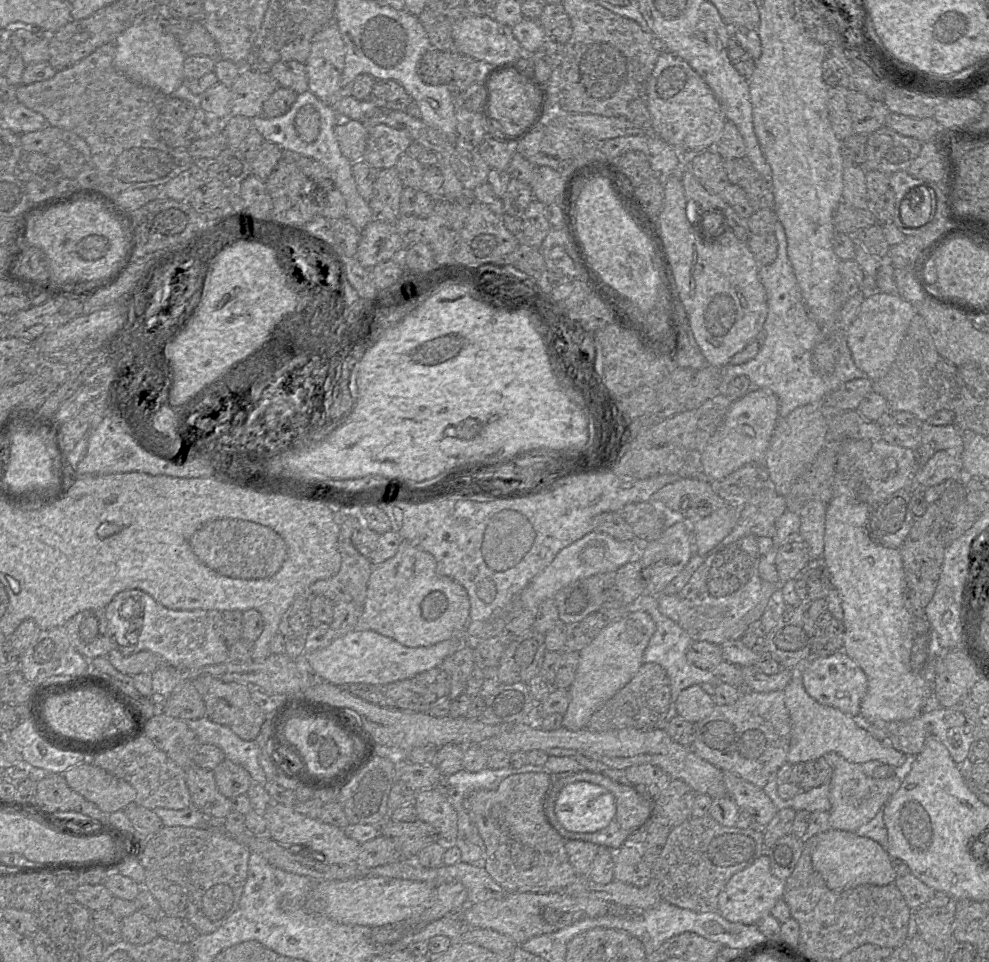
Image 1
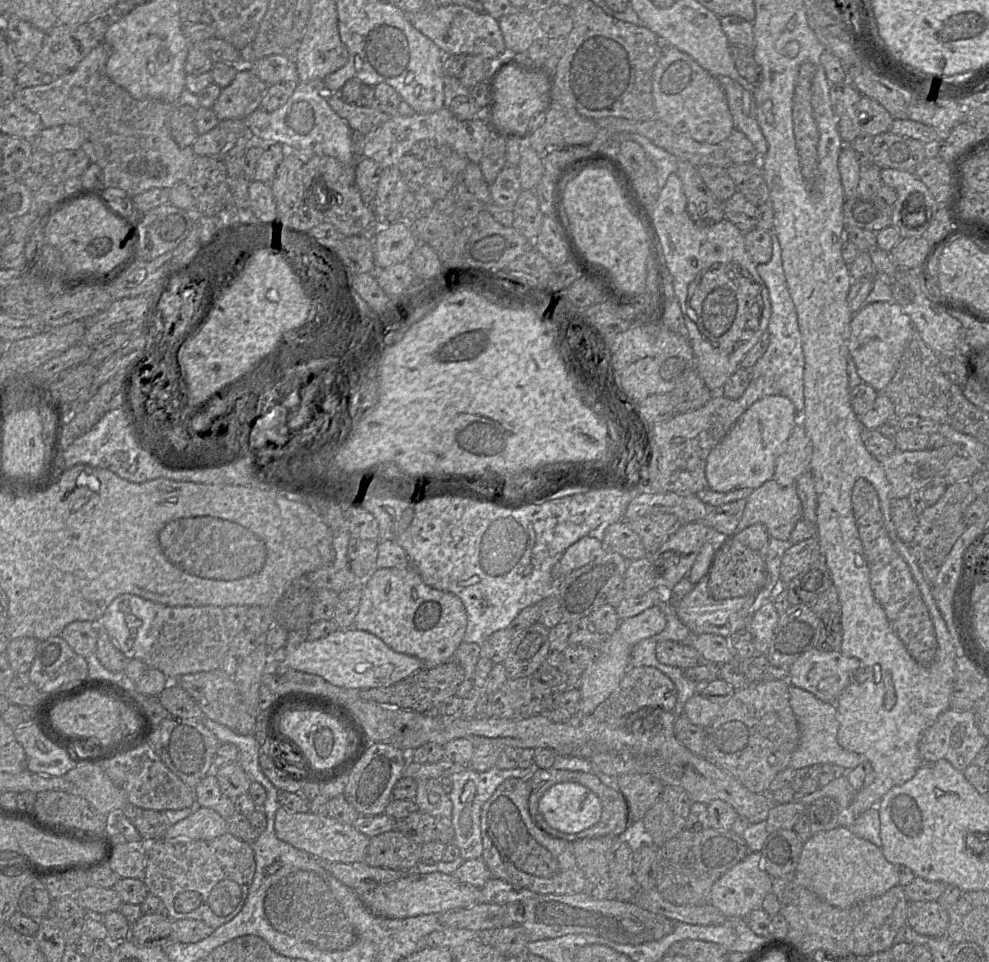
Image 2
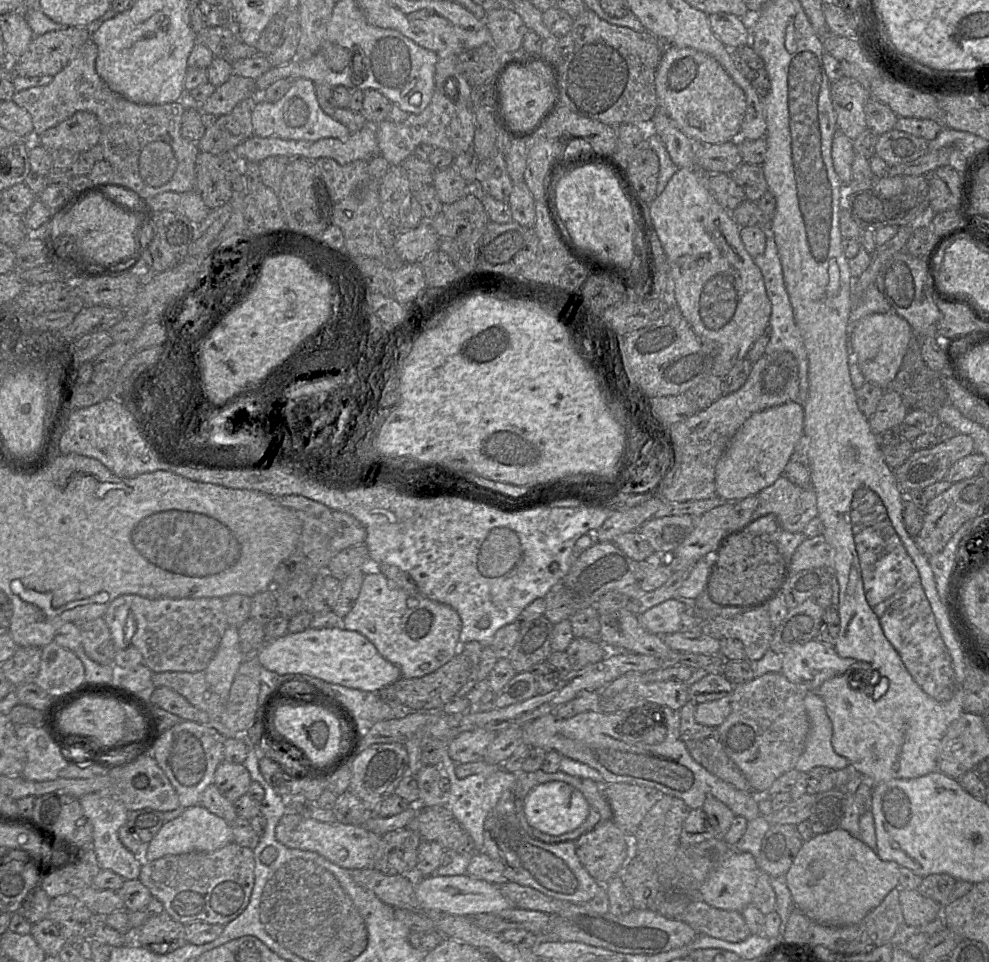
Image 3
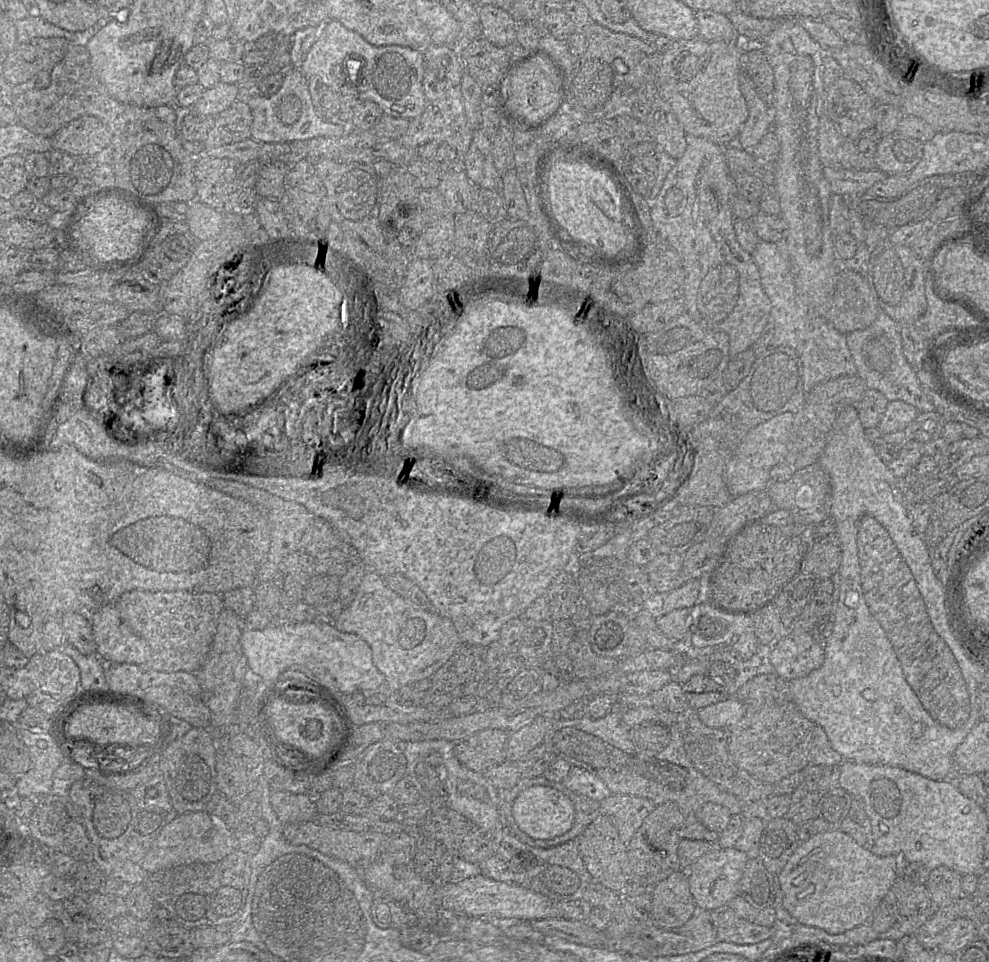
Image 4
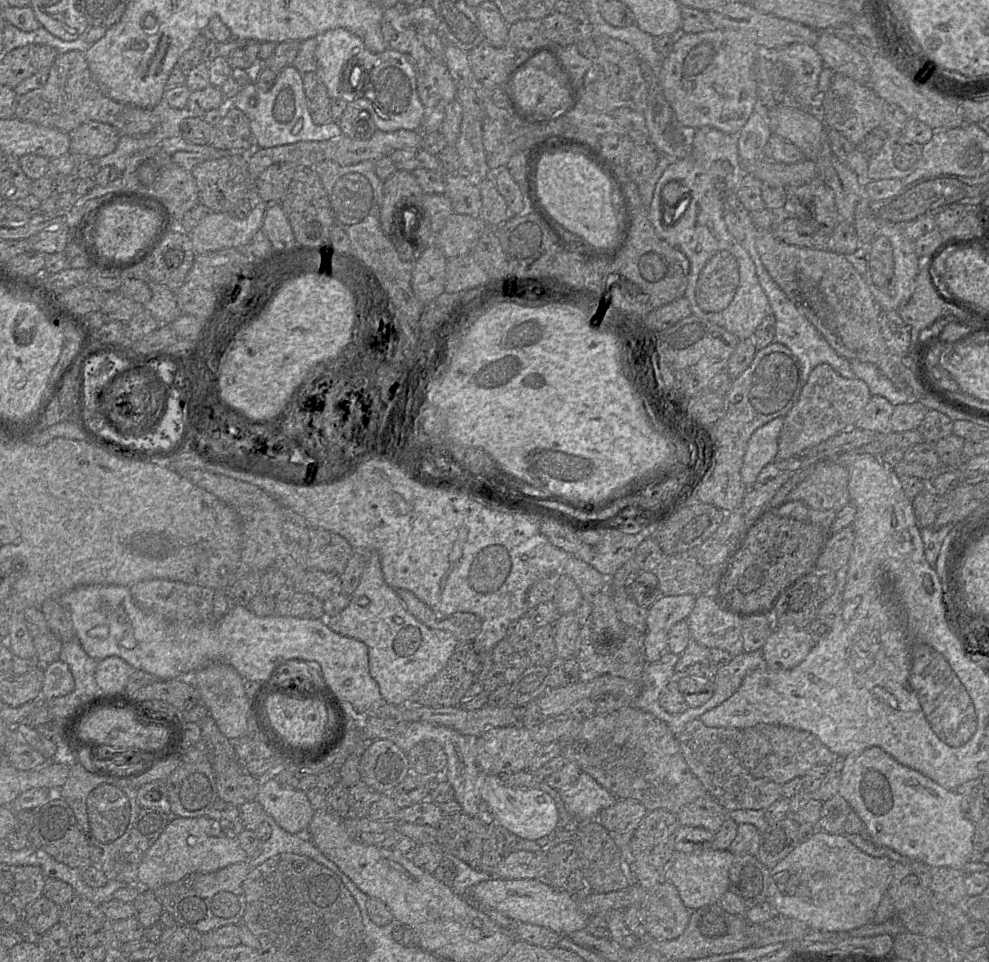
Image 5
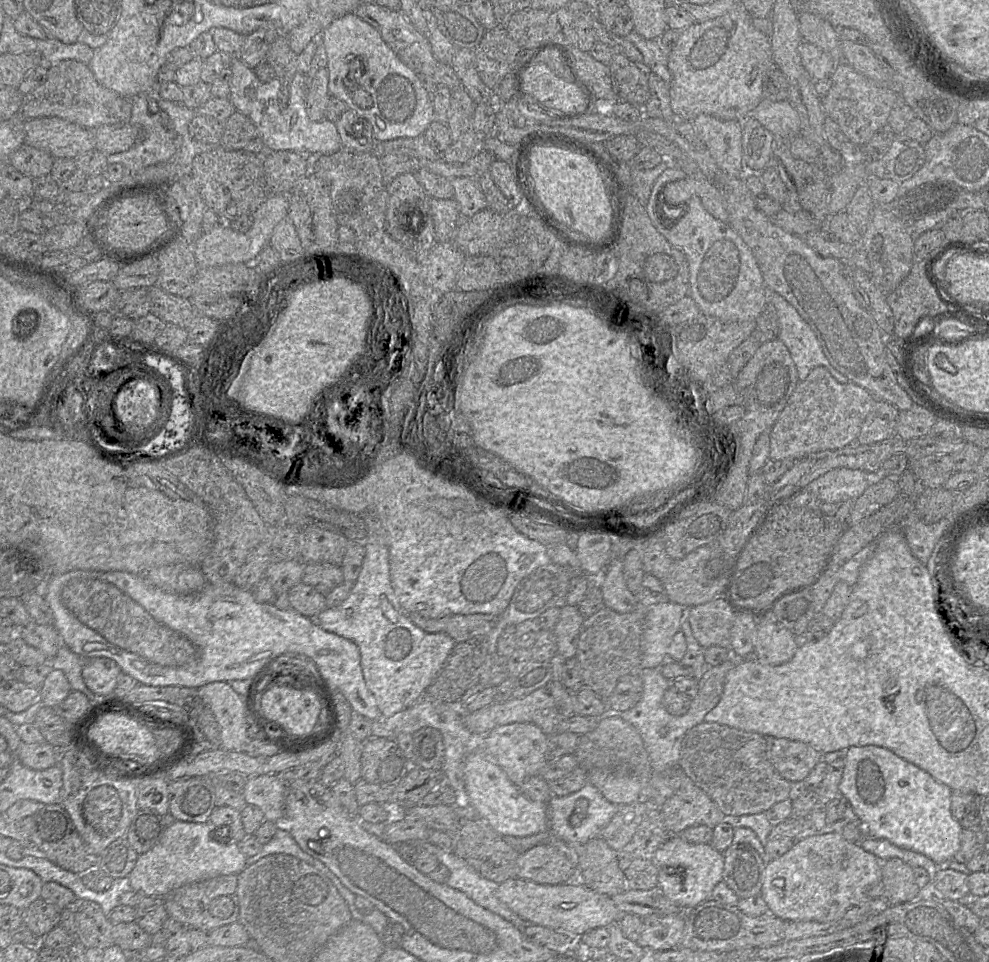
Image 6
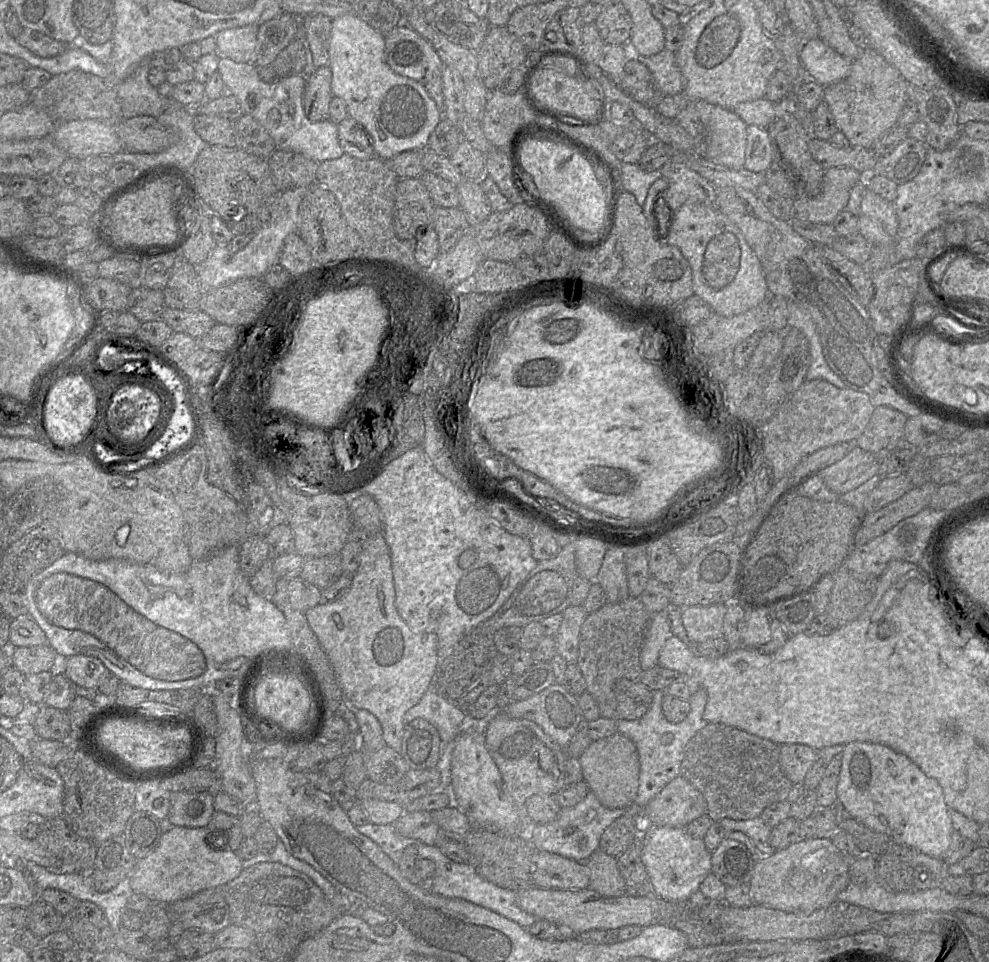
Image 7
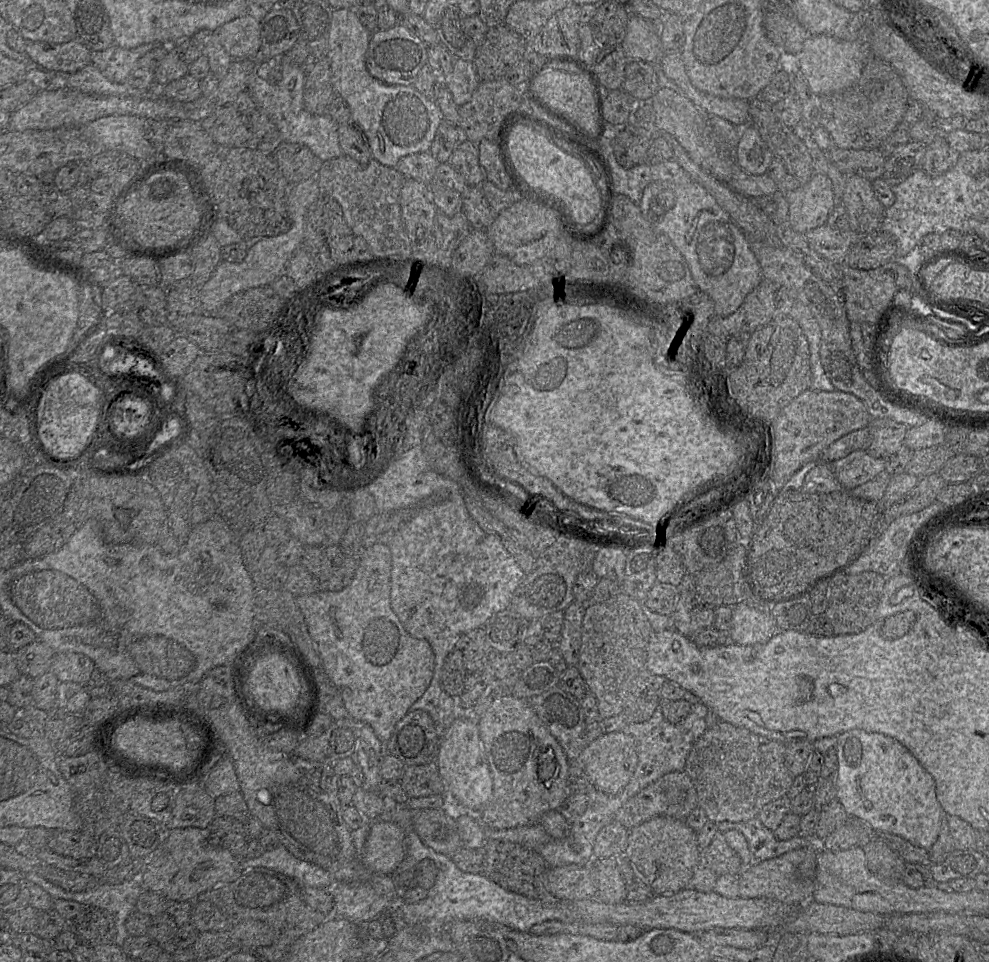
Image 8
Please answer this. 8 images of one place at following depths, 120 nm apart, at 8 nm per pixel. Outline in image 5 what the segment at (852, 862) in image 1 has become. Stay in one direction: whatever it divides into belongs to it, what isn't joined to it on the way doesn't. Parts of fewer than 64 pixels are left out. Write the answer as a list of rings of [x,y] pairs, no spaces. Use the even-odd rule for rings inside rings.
[[[816,831],[808,840],[802,841],[786,857],[769,869],[768,901],[775,914],[802,921],[820,931],[847,931],[873,923],[881,898],[886,893],[893,863],[885,857],[870,856],[843,834]]]

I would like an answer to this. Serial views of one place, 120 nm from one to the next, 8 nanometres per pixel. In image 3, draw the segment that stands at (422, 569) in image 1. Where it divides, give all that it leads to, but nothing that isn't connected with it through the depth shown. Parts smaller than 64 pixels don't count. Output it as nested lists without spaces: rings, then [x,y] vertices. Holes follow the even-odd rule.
[[[378,567],[368,569],[358,598],[352,609],[341,620],[341,624],[347,630],[356,631],[365,636],[384,659],[400,669],[402,678],[419,678],[436,671],[449,662],[460,648],[461,619],[453,608],[433,601],[419,591],[405,592],[396,585],[392,585],[378,571]]]

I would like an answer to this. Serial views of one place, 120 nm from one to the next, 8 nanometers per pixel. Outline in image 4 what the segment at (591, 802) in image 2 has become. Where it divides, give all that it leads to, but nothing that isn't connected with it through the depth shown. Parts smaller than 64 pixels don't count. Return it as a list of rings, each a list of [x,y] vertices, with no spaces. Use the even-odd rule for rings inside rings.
[[[531,786],[521,791],[512,805],[517,826],[533,839],[552,839],[567,832],[575,818],[571,801],[561,792],[546,786]]]

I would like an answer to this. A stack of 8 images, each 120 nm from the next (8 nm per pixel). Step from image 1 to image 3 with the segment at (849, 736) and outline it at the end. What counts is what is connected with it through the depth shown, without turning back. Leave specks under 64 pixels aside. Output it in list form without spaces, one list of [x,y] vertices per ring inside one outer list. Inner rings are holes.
[[[807,692],[804,705],[810,729],[795,769],[807,773],[815,767],[827,767],[836,771],[849,767],[848,760],[838,755],[832,747],[833,726],[822,698],[816,692]]]

